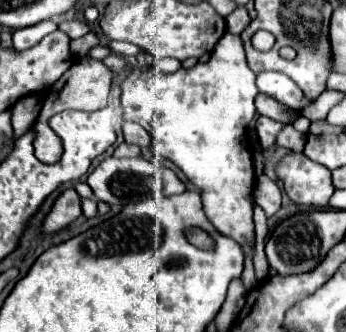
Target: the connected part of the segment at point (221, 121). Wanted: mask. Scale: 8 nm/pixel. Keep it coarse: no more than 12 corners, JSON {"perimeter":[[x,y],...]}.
{"perimeter":[[241,36],[205,64],[131,68],[127,122],[253,250],[259,88]]}

